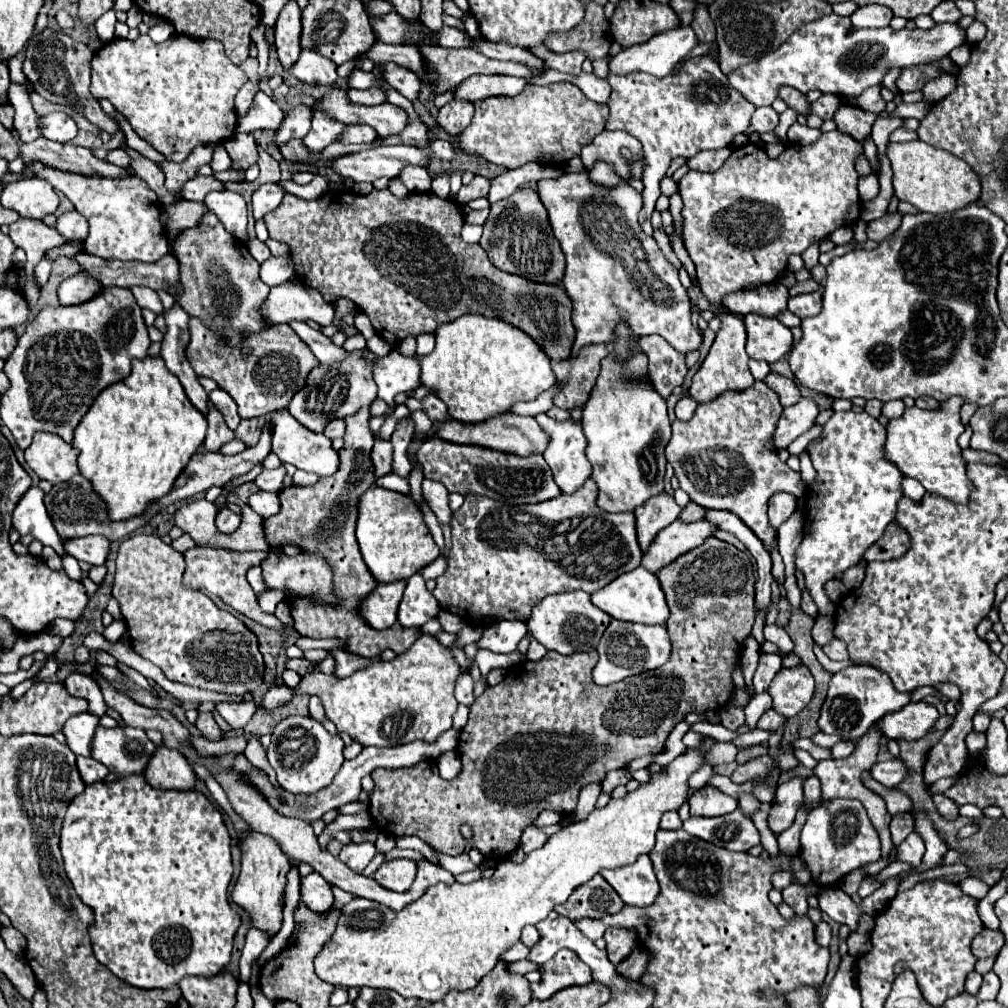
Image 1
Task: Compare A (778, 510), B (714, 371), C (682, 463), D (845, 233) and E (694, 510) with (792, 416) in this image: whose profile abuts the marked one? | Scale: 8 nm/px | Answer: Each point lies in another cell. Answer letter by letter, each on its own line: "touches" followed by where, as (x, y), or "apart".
A: apart
B: apart
C: touches (773, 432)
D: apart
E: apart

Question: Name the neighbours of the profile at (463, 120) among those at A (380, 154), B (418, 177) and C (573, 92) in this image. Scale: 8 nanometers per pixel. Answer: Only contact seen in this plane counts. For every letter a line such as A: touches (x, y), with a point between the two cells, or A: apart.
A: apart
B: apart
C: touches (470, 121)

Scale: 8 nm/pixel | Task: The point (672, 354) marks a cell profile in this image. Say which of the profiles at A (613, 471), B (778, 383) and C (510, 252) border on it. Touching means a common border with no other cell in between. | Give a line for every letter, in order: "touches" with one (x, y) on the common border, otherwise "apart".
A: touches (646, 371)
B: apart
C: apart

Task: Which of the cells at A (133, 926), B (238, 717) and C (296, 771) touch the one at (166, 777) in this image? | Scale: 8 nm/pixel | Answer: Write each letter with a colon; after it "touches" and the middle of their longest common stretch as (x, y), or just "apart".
A: touches (163, 788)
B: apart
C: apart

